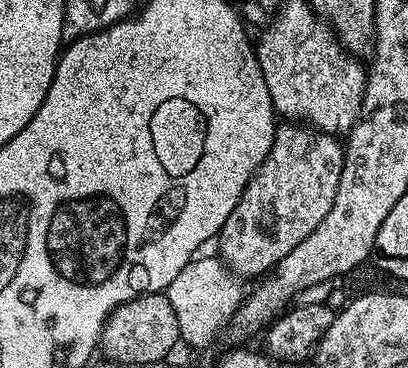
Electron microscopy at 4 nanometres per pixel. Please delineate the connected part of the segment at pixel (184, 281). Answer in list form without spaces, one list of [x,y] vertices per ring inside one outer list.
[[[203,256],[185,265],[164,292],[176,313],[181,341],[196,348],[208,345],[218,332],[229,327],[246,295],[241,277],[221,257]]]

